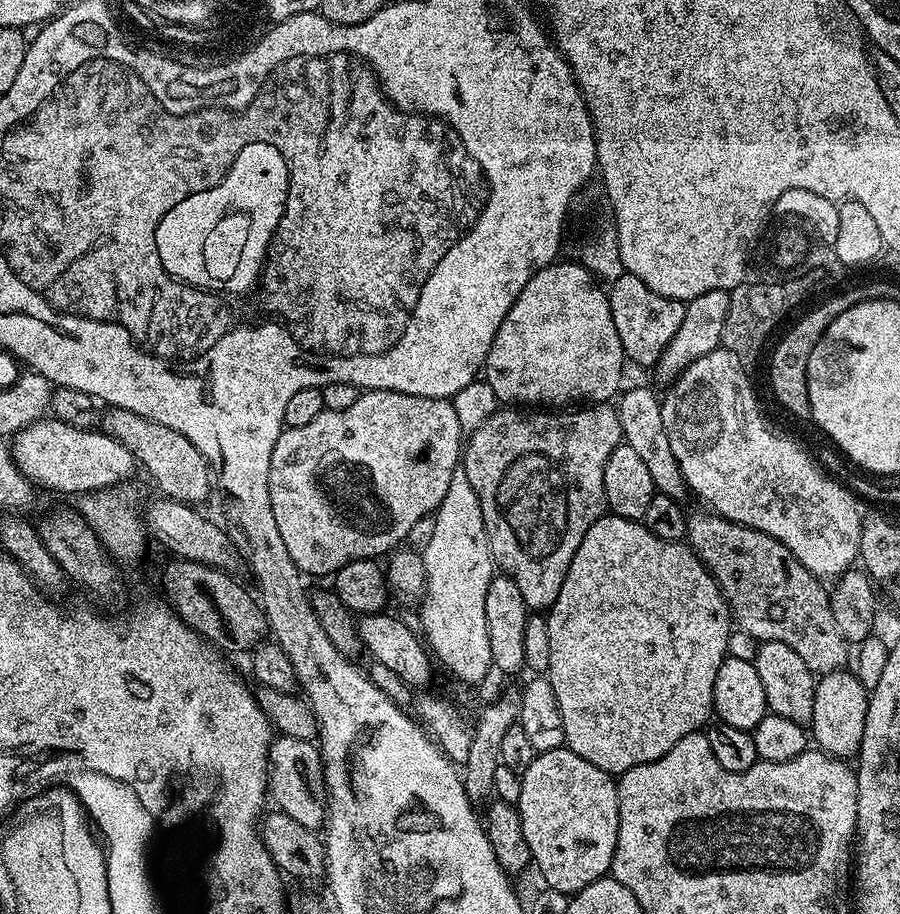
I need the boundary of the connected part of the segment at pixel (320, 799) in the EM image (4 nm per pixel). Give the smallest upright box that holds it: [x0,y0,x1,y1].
[268,735,326,829]

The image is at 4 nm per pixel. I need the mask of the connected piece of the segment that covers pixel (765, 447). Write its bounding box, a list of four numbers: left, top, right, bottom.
[660,348,864,578]

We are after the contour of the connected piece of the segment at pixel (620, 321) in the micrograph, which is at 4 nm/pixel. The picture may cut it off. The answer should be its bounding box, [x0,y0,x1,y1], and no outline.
[607,274,685,369]

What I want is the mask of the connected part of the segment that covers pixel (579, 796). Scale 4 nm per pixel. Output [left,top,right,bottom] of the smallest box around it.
[520,746,618,894]

